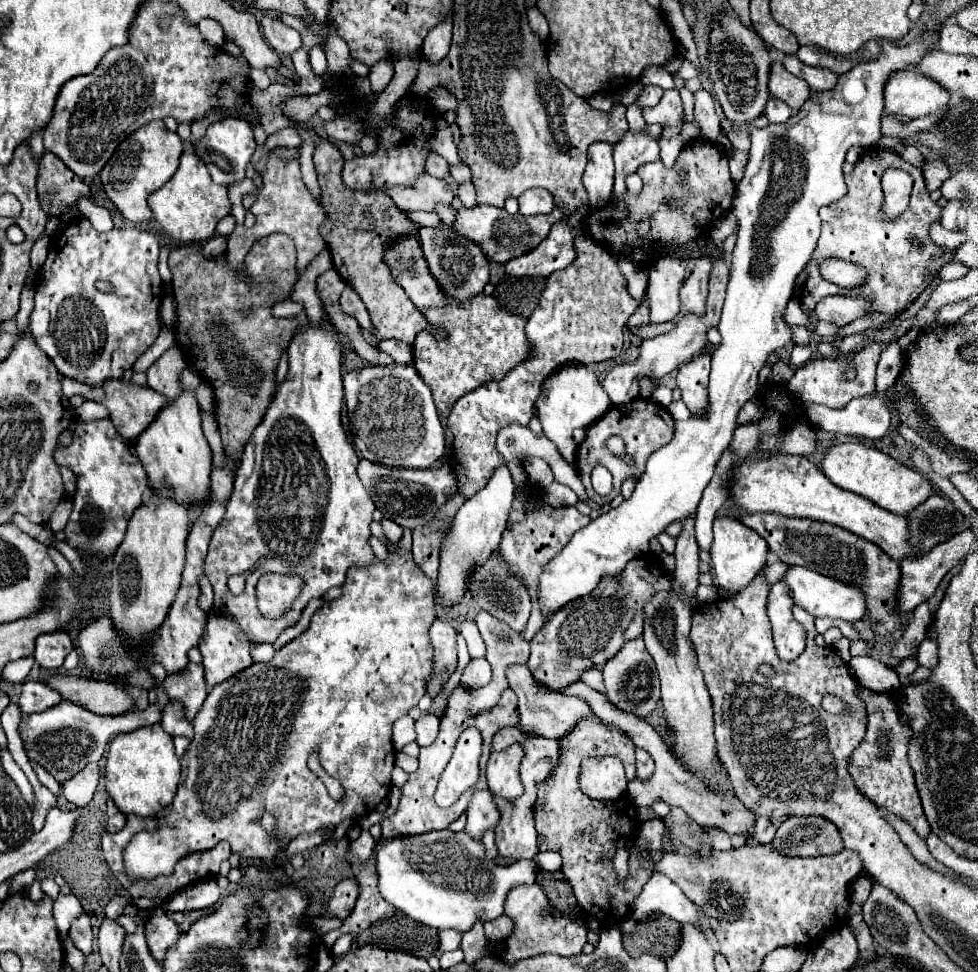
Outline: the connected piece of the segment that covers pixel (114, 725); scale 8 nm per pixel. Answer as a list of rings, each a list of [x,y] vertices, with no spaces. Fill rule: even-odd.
[[[154,689],[154,691],[160,697],[156,703],[148,705],[144,711],[134,709],[132,713],[118,715],[118,717],[100,717],[70,701],[60,701],[56,707],[50,707],[42,713],[28,715],[26,721],[20,723],[20,737],[24,741],[28,759],[40,763],[42,767],[52,767],[52,777],[56,777],[58,783],[72,779],[88,763],[98,763],[104,755],[106,745],[120,731],[128,733],[128,731],[134,731],[152,723],[160,723],[160,713],[164,711],[164,701],[168,701],[168,697],[162,689]]]

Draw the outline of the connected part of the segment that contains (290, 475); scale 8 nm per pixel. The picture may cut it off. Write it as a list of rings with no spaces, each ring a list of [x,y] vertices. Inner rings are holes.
[[[310,325],[292,337],[288,355],[290,371],[242,453],[234,493],[226,505],[224,519],[212,533],[204,563],[204,575],[214,589],[214,613],[236,621],[252,645],[274,643],[284,629],[298,623],[298,617],[310,599],[322,597],[328,589],[344,585],[348,567],[368,565],[374,559],[368,537],[376,505],[356,475],[360,459],[340,421],[344,401],[340,333],[332,325]],[[264,573],[300,575],[304,581],[300,595],[280,619],[266,619],[256,607],[256,583]],[[232,575],[246,577],[246,587],[240,595],[232,595],[226,585]]]

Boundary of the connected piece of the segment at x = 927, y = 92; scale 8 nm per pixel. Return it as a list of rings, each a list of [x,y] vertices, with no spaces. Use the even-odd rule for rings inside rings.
[[[906,69],[890,77],[884,101],[888,115],[906,115],[916,119],[940,111],[950,101],[950,93],[938,81],[930,81],[930,77],[924,77],[914,69]]]

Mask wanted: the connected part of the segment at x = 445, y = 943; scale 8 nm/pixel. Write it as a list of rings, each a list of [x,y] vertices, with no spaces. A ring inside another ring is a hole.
[[[440,931],[438,937],[440,937],[440,947],[438,947],[440,953],[446,953],[446,951],[454,951],[454,949],[458,949],[460,939],[462,939],[462,935],[456,933],[456,931]]]

